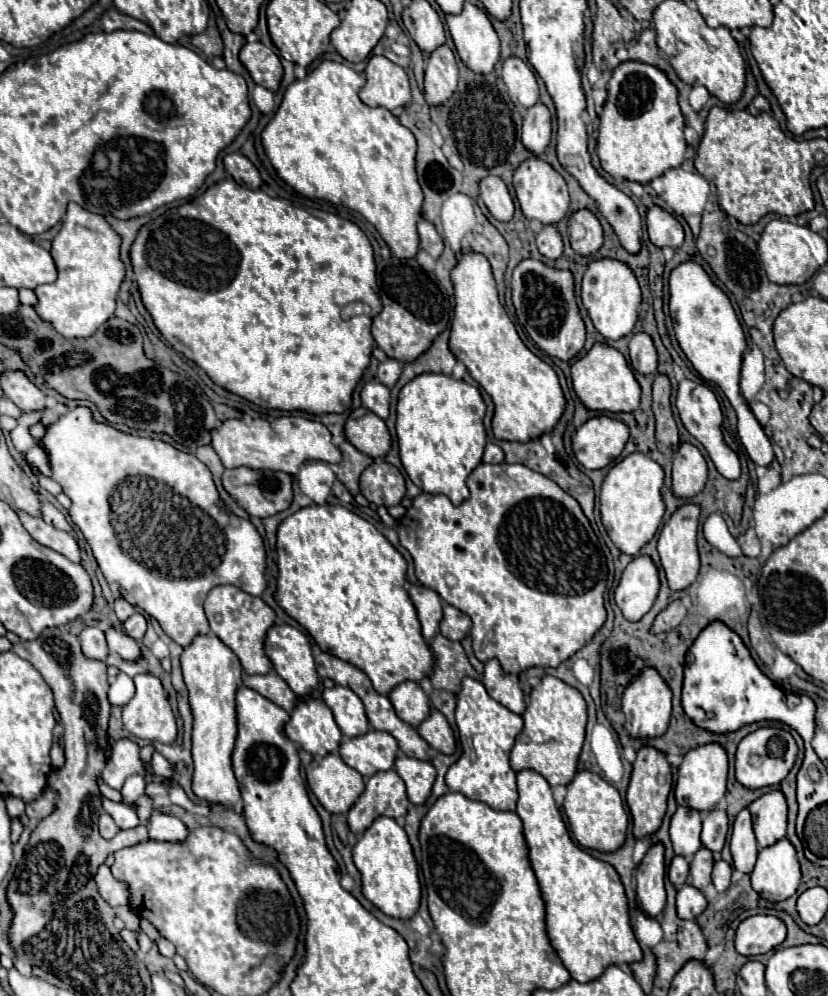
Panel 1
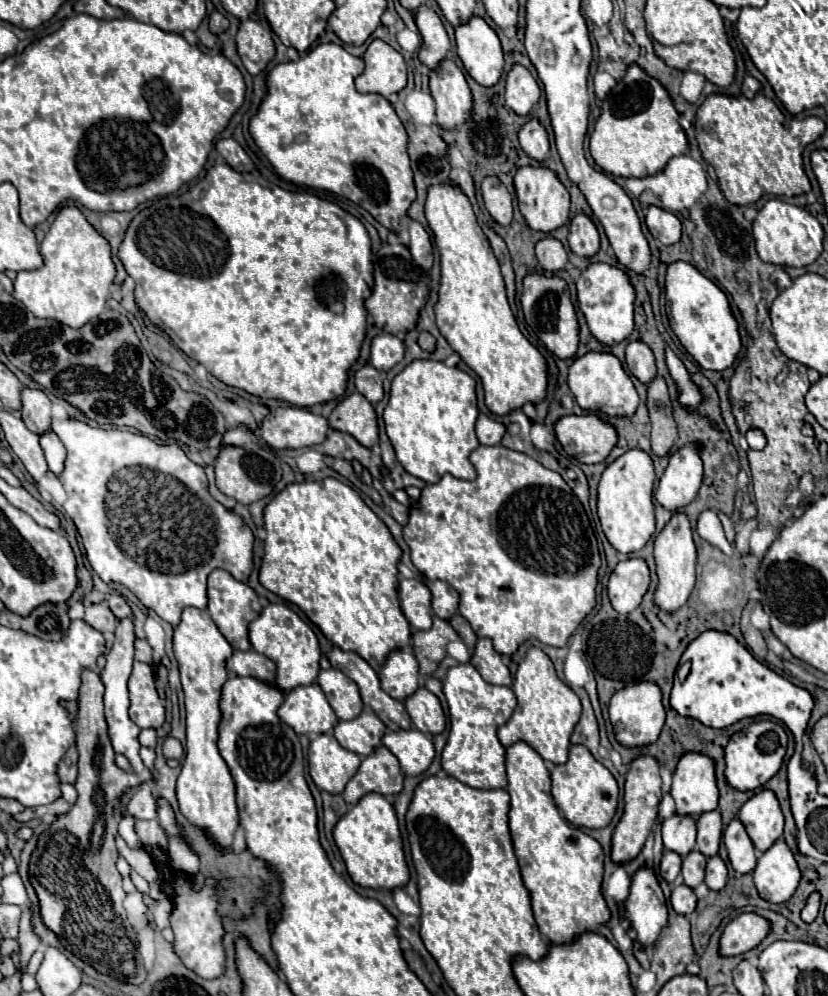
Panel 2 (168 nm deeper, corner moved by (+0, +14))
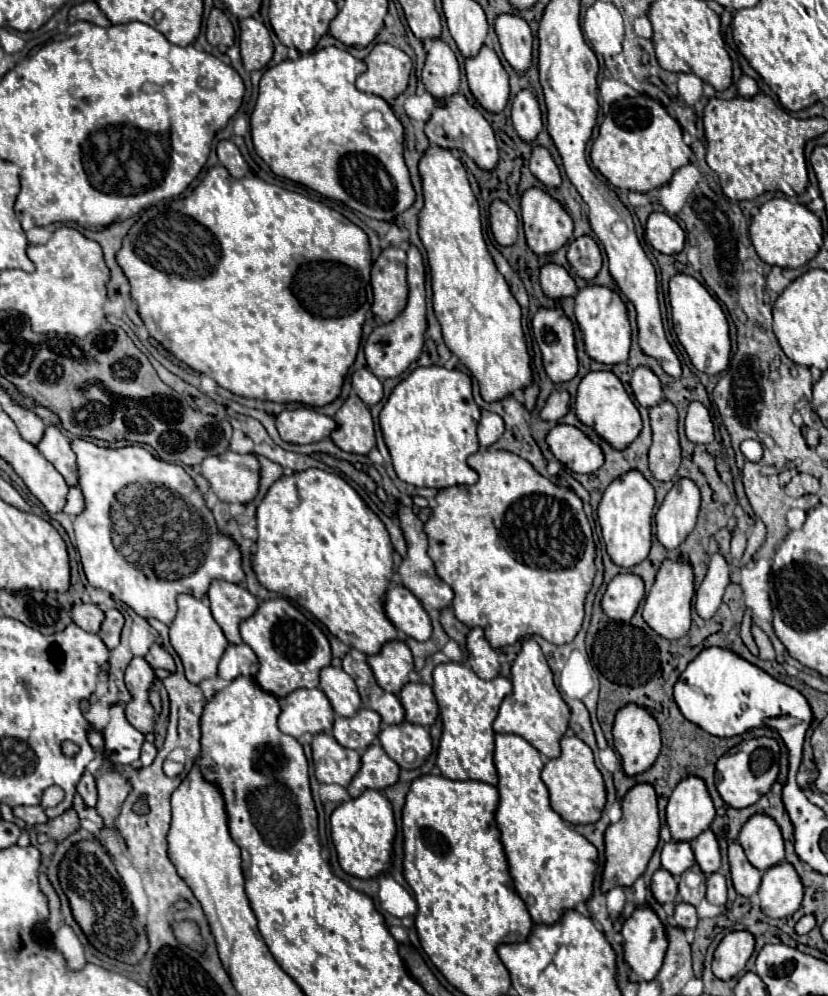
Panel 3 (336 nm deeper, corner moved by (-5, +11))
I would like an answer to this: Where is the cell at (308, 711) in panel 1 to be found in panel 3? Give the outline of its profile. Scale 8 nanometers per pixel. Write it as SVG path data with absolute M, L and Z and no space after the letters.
M295 690L283 700L279 714L279 728L293 738L303 734L329 734L333 728L335 712L329 698L319 690Z

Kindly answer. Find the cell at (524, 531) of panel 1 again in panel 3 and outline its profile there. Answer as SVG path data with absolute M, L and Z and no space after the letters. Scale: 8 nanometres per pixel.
M481 448L479 452L469 456L469 466L479 474L477 484L457 484L451 488L443 488L437 492L435 502L437 506L433 508L429 520L425 522L423 530L429 538L429 558L435 564L437 576L441 580L445 580L453 592L453 604L451 608L455 610L455 616L467 624L469 628L483 628L485 630L485 638L489 640L489 644L493 648L503 648L503 646L511 646L515 642L519 642L525 636L541 636L551 644L569 644L573 642L573 638L577 636L577 632L581 630L583 618L585 618L585 596L593 586L593 578L595 578L595 542L593 542L593 534L591 534L591 526L589 520L583 512L583 502L581 498L571 490L571 488L563 488L553 484L551 480L547 480L545 476L541 476L527 460L523 460L521 456L513 454L513 452L503 452L503 450L495 450L495 448Z

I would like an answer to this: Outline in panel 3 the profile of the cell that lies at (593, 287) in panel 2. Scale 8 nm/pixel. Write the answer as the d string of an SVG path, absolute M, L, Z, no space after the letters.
M589 284L581 288L575 296L575 318L583 332L585 350L593 360L601 364L617 364L627 360L631 348L631 322L627 306L615 290L599 284Z

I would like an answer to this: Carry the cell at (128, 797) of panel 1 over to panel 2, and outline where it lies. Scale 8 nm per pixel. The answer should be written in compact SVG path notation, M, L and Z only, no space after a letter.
M128 617L128 619L122 619L116 627L116 641L114 641L110 653L106 655L106 667L104 667L100 677L102 677L102 683L106 687L106 691L104 691L104 717L108 723L108 735L110 735L112 747L116 753L122 753L132 763L132 769L136 773L142 773L144 765L142 765L142 759L138 755L138 751L140 751L140 743L138 743L140 727L136 723L132 723L128 717L130 699L128 699L126 683L128 683L130 673L132 673L132 657L134 657L134 629L132 629L132 619Z

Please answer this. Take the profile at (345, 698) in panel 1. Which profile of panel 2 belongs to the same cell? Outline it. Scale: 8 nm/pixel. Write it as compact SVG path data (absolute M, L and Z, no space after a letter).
M338 669L320 671L316 683L322 687L322 691L338 719L346 721L346 719L354 719L354 717L358 717L358 713L362 713L364 705L362 705L360 693L358 693L358 685L350 677L346 677L342 671L338 671Z

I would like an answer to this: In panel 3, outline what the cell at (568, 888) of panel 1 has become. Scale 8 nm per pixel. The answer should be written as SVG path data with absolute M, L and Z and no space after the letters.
M495 734L495 766L499 774L497 826L509 860L515 890L527 904L535 924L557 924L567 910L577 910L593 894L599 864L597 848L575 832L549 804L549 790L541 780L541 754L521 736Z

